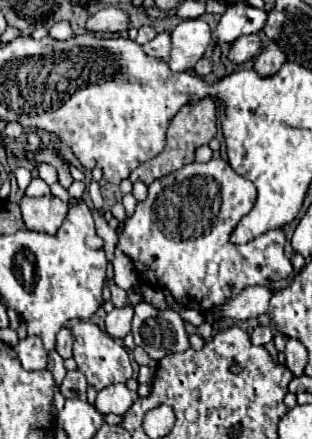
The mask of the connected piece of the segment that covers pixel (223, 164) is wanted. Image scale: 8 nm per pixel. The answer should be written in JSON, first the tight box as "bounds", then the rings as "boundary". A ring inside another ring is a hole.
{"bounds":[117,158,293,314],"boundary":[[[213,158],[207,164],[195,162],[195,172],[191,172],[191,166],[185,166],[181,172],[173,172],[161,180],[155,180],[149,186],[147,200],[139,202],[135,214],[125,222],[117,248],[133,260],[139,276],[153,286],[169,288],[177,302],[201,314],[235,296],[245,286],[267,286],[269,280],[289,278],[293,264],[291,260],[285,260],[285,232],[281,228],[269,230],[267,234],[257,236],[241,246],[231,244],[229,240],[235,224],[239,224],[239,220],[247,216],[255,204],[255,186],[251,180],[239,176],[223,158]],[[181,182],[191,184],[189,212],[183,208],[183,196],[179,188]],[[167,188],[175,188],[177,192],[173,216],[169,216],[169,212],[165,214],[165,204],[161,204],[161,194]]]}

